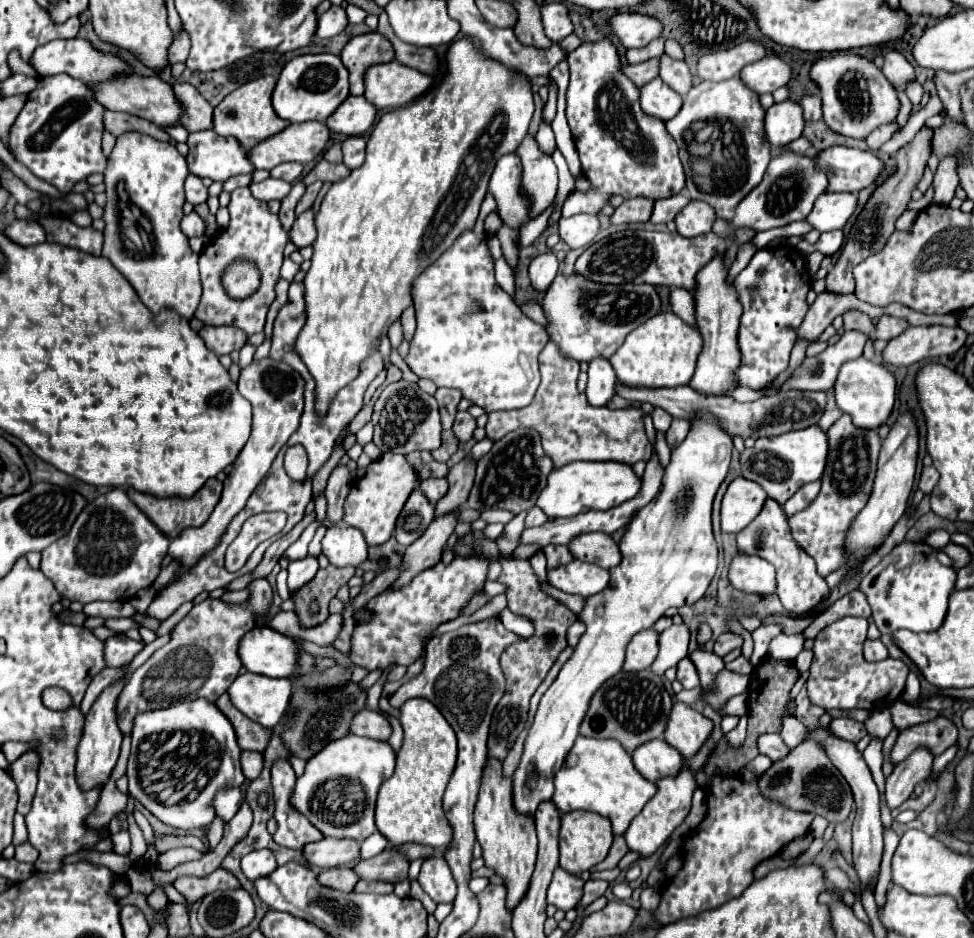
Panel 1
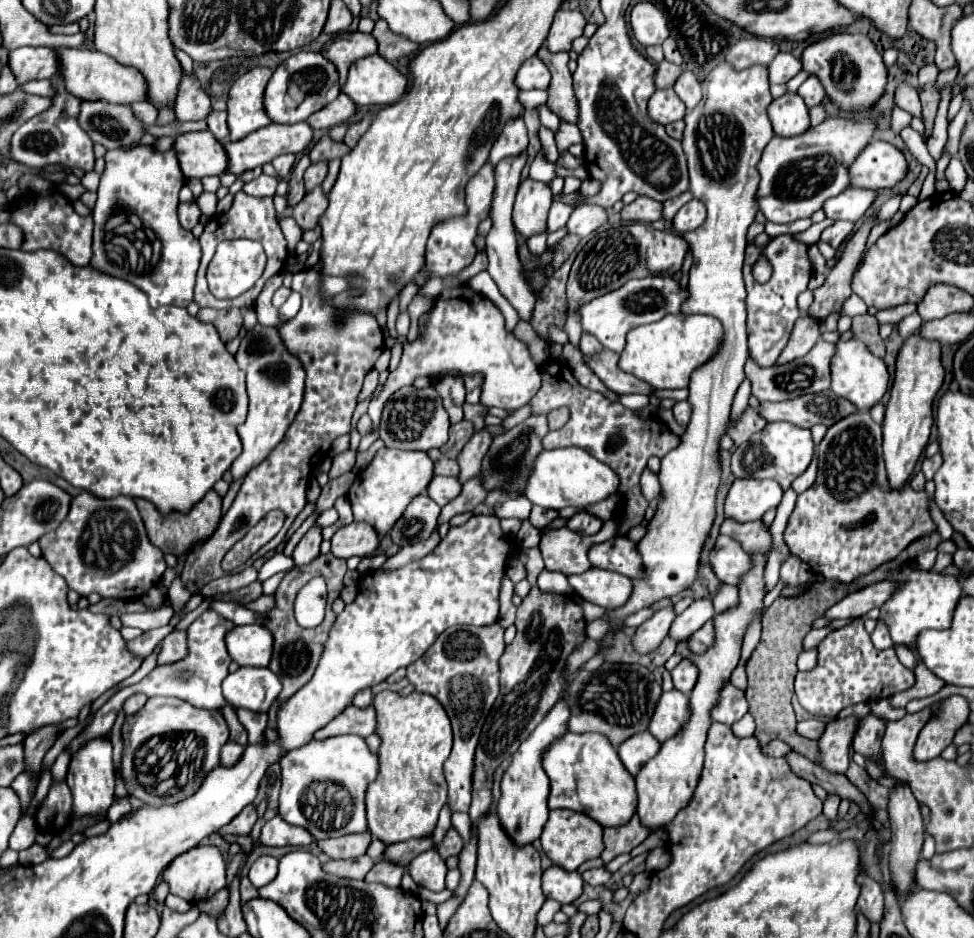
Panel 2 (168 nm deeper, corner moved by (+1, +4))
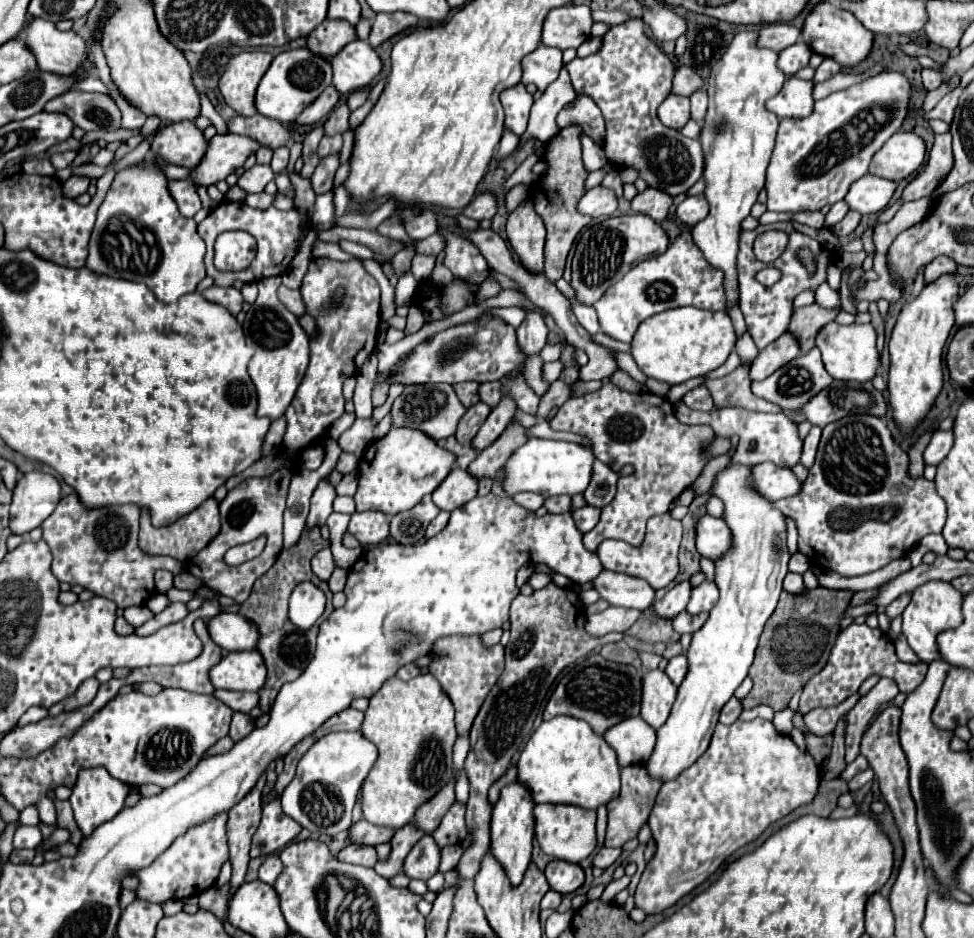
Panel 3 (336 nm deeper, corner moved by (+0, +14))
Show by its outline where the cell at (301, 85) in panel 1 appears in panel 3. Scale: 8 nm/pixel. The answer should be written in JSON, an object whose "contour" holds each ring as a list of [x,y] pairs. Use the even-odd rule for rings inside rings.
{"contour":[[[307,48],[287,50],[273,58],[269,70],[259,82],[257,96],[255,96],[255,108],[259,114],[279,120],[281,124],[295,122],[295,118],[331,84],[331,66],[327,60],[313,56]]]}

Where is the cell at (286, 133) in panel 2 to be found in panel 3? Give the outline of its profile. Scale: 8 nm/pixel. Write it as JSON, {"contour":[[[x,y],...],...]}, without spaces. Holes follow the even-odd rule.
{"contour":[[[217,134],[209,140],[209,146],[201,162],[189,172],[189,180],[205,188],[217,184],[225,180],[225,176],[241,168],[247,156],[257,150],[259,144],[253,138],[239,136],[239,134],[225,134],[225,136]]]}

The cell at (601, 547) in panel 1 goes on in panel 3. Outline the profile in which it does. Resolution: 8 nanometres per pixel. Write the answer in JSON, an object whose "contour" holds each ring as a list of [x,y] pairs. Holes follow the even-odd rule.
{"contour":[[[667,512],[661,516],[653,516],[649,520],[649,528],[647,528],[643,546],[635,548],[635,546],[629,546],[627,542],[621,542],[621,540],[605,540],[605,542],[601,542],[597,556],[599,556],[605,570],[643,578],[655,590],[659,590],[659,588],[669,586],[675,580],[675,576],[679,574],[679,562],[677,562],[679,544],[681,544],[681,522],[671,518],[671,514]]]}

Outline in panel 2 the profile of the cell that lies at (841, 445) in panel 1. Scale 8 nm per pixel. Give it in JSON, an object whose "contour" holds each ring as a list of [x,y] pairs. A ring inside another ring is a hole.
{"contour":[[[854,412],[832,424],[818,444],[818,478],[812,488],[798,496],[784,530],[784,542],[814,574],[852,582],[872,568],[896,558],[912,540],[926,536],[932,530],[936,530],[936,524],[928,512],[926,492],[914,492],[908,484],[900,490],[888,490],[882,460],[882,428],[872,420],[870,412]]]}

